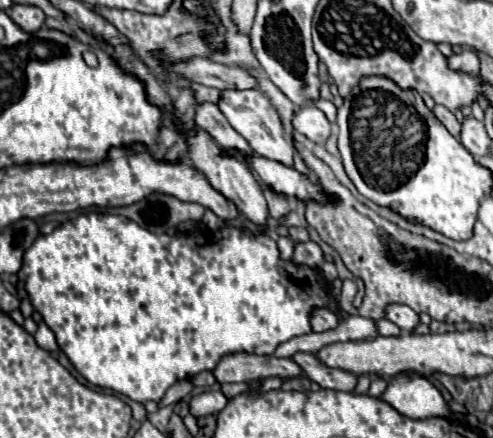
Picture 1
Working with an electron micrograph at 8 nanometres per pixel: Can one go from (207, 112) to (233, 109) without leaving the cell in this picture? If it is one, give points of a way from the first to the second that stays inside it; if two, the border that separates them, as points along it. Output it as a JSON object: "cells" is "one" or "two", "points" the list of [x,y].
{"cells":"two","points":[[217,105],[218,109],[228,120],[228,123],[246,139],[253,154]]}

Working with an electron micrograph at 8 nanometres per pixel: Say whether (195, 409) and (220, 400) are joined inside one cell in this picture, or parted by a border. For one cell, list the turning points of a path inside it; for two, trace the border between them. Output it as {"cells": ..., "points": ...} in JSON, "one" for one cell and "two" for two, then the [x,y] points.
{"cells":"one","points":[[220,402]]}

